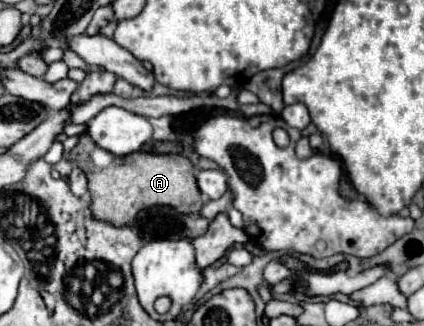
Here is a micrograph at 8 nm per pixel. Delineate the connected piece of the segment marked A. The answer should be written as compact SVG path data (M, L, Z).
M83 135L79 143L71 151L71 161L81 167L89 179L89 193L91 193L91 209L93 217L101 221L109 221L113 225L125 225L141 209L153 205L171 205L181 213L199 213L203 207L203 195L197 189L197 179L193 175L193 163L185 155L161 155L149 151L131 153L125 161L115 161L105 169L99 169L91 161L89 137Z

